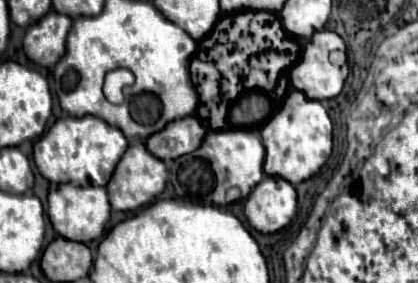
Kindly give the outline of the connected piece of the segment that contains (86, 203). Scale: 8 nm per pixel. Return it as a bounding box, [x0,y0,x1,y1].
[47,185,111,243]

